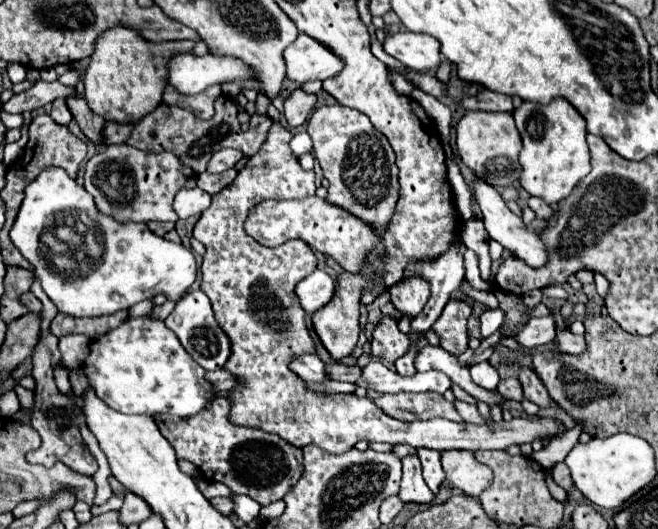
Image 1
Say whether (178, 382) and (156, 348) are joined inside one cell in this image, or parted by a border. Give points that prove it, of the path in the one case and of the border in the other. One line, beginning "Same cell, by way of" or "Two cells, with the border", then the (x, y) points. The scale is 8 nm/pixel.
Same cell, by way of (165, 370)

